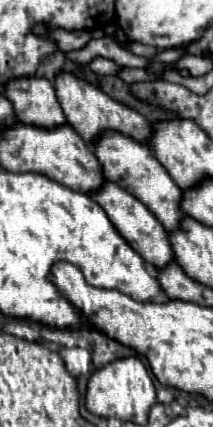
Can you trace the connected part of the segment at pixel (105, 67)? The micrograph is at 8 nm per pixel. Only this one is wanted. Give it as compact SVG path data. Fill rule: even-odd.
M95 59L95 61L91 63L91 67L93 67L93 71L99 73L99 75L115 75L115 73L121 71L119 65L115 65L113 61L107 61L107 59Z

